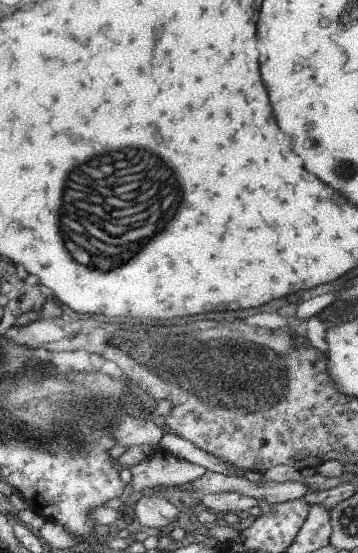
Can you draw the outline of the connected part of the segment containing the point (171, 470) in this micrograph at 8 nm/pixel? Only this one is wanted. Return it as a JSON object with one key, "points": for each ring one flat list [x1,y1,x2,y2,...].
{"points":[[155,454,151,462,141,462,137,466,131,466,131,486,135,494,139,496,139,490,143,488,171,488,171,486,183,486,187,482,199,480,207,470,199,468,197,464,179,460,169,454]]}

